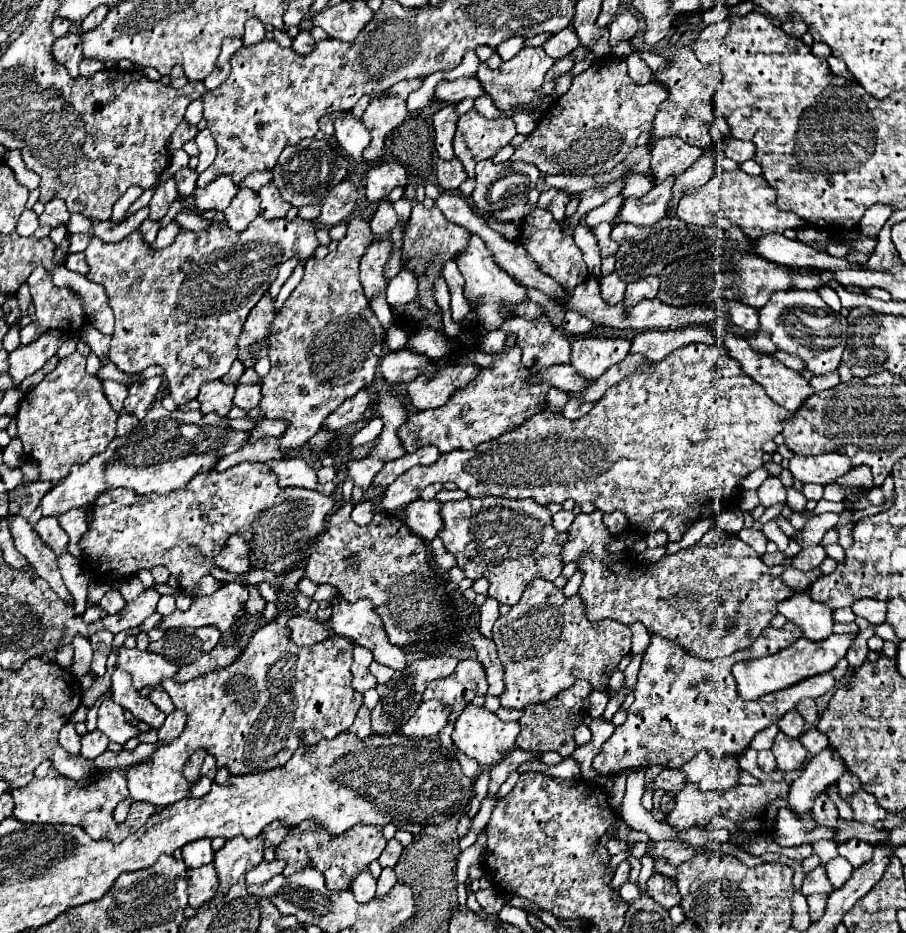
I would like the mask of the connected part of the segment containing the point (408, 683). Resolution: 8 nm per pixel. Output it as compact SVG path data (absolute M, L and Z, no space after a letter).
M429 655L427 659L417 659L411 661L407 667L407 673L395 673L391 677L389 683L385 685L377 685L379 691L379 703L375 705L375 709L371 711L371 731L373 733L395 733L399 729L399 725L407 723L409 717L417 711L417 707L421 705L423 699L423 691L427 689L427 685L433 679L439 677L447 677L453 673L453 669L457 667L459 659L449 657L449 655Z

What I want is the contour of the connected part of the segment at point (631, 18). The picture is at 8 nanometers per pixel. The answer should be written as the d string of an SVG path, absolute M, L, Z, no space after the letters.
M621 11L615 15L611 29L611 45L615 47L619 41L627 41L637 33L637 17L631 11Z

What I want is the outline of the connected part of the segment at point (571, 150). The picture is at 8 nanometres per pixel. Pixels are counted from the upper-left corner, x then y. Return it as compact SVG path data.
M613 55L599 57L593 65L575 75L573 87L569 93L555 99L547 111L541 115L539 125L527 139L515 147L511 161L533 163L543 175L597 175L603 171L611 171L617 167L635 147L651 143L651 125L659 111L659 105L667 99L667 89L663 85L651 81L647 85L637 85L629 73L623 59L615 59Z

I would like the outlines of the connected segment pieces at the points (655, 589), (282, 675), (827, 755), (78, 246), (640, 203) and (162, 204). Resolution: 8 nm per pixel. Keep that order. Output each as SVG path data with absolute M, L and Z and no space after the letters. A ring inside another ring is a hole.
M601 511L589 515L579 513L569 527L569 541L563 547L563 561L569 563L579 559L579 569L585 571L579 595L587 605L587 619L615 619L623 625L641 621L651 633L677 641L681 647L701 659L727 657L743 647L749 647L761 629L769 627L769 621L777 613L777 603L793 595L781 577L769 573L769 567L747 543L743 543L737 535L723 531L721 527L713 527L693 547L679 549L677 553L663 557L659 563L639 563L635 557L617 561L619 555L607 553L607 543L611 543L611 539L613 537L601 521Z
M283 607L277 619L269 621L253 633L249 643L243 647L239 659L235 659L231 665L215 669L187 683L177 683L173 679L165 679L159 683L173 699L175 709L187 713L187 725L179 739L169 745L157 743L155 755L143 759L127 771L133 801L147 801L153 805L167 807L190 797L190 784L183 776L182 770L187 757L197 749L207 749L207 753L215 757L217 769L227 767L231 775L251 775L283 767L301 745L309 747L317 745L321 739L333 739L353 725L357 711L363 705L363 695L351 687L353 641L333 635L331 639L319 645L297 647L295 643L291 643L291 629L287 627L287 621L295 615L297 613L293 607Z
M827 747L819 755L815 755L803 773L789 785L789 807L797 815L803 815L813 809L815 799L841 775L845 773L845 765L839 763L839 755Z
M77 233L77 235L69 235L69 253L79 253L85 251L85 247L89 245L91 235L87 233Z
M669 177L663 185L655 185L653 191L649 191L645 197L635 199L627 197L623 201L623 207L619 215L615 217L615 223L633 223L633 225L653 225L655 221L663 219L667 215L667 205L671 201L671 185L675 177Z
M169 177L163 185L157 187L157 191L155 191L155 195L153 195L151 203L149 203L149 207L151 207L149 219L151 219L151 221L161 221L161 219L165 217L165 213L169 211L169 205L177 199L177 195L179 195L179 193L177 193L175 179Z

